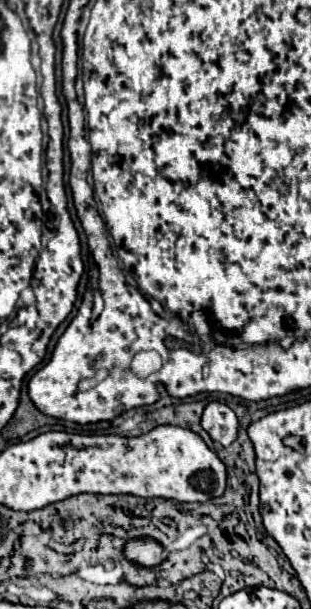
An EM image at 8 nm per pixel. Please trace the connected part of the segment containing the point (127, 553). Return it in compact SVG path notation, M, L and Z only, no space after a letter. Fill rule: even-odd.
M136 537L126 541L122 555L138 567L152 569L164 561L164 545L152 537Z

